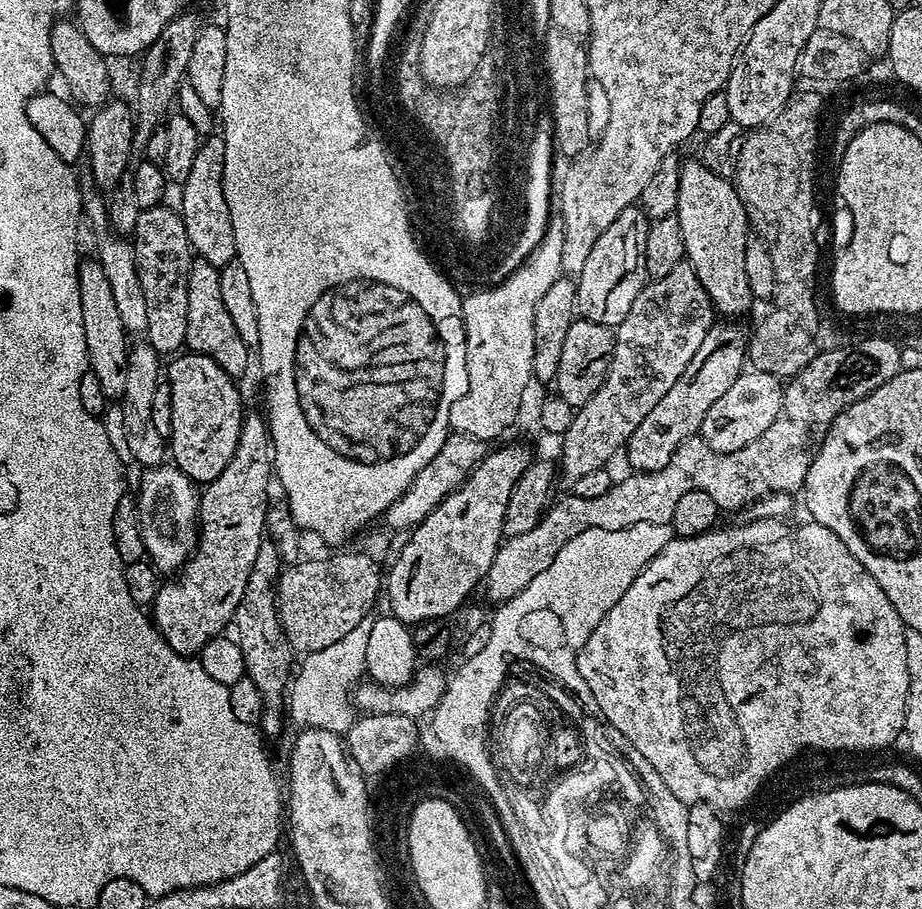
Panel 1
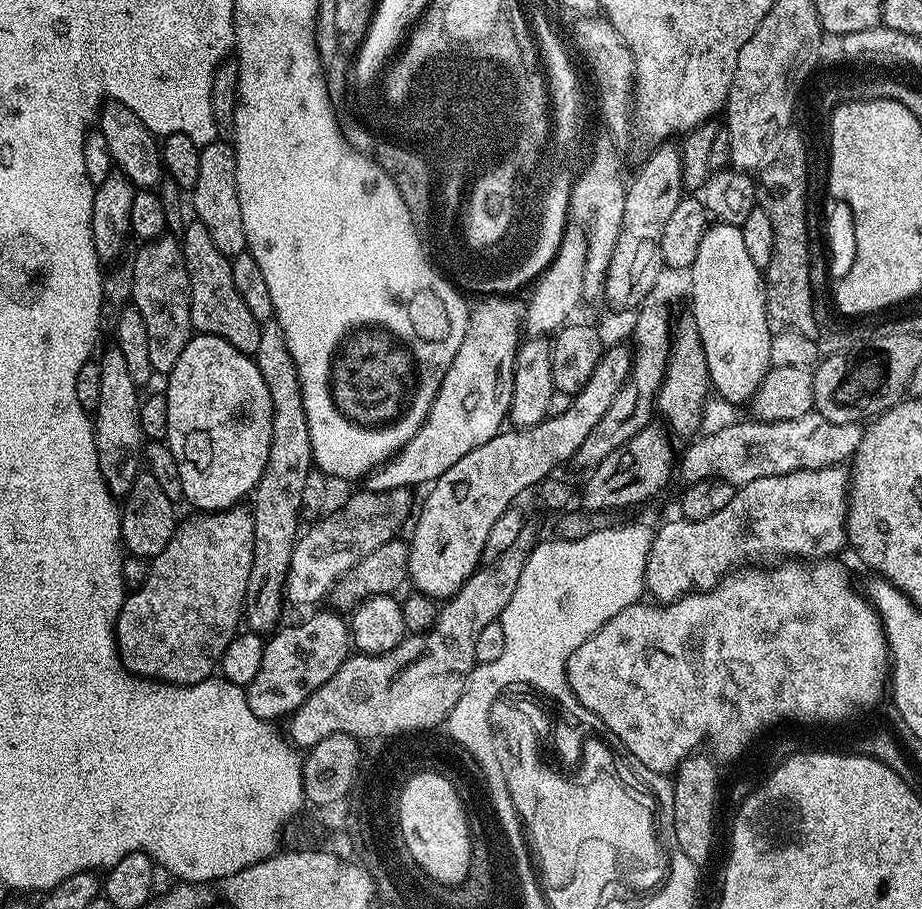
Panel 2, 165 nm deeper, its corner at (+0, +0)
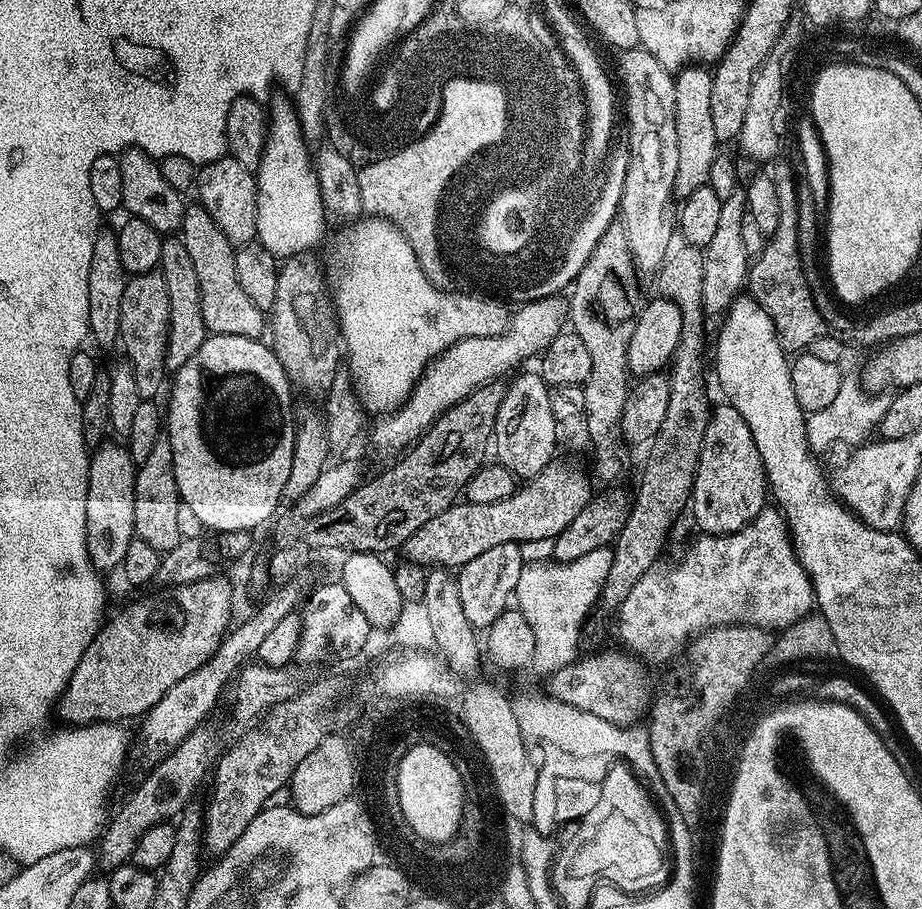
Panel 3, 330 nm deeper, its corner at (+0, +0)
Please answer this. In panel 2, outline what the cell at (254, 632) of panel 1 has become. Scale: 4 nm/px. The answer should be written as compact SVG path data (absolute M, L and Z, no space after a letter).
M269 322L261 327L260 333L262 338L258 341L254 359L262 378L266 378L266 390L270 390L274 422L270 458L266 462L262 478L256 484L256 508L251 509L254 518L254 546L248 594L242 616L251 631L268 634L281 623L280 596L282 600L285 595L284 577L288 575L292 550L298 539L296 527L302 524L304 490L308 487L309 476L313 475L314 461L296 364L290 358L290 350L286 346L282 330L274 322Z

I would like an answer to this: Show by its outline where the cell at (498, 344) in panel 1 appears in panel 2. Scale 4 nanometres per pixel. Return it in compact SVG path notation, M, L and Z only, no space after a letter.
M484 298L480 305L473 307L468 313L466 338L462 338L462 346L448 363L440 389L425 414L424 420L418 430L404 443L404 447L396 453L395 487L411 489L412 484L431 485L458 458L462 458L470 450L490 442L490 438L499 436L506 424L510 398L512 397L512 368L516 365L516 350L522 343L522 321L524 319L525 305L516 301L516 298Z

